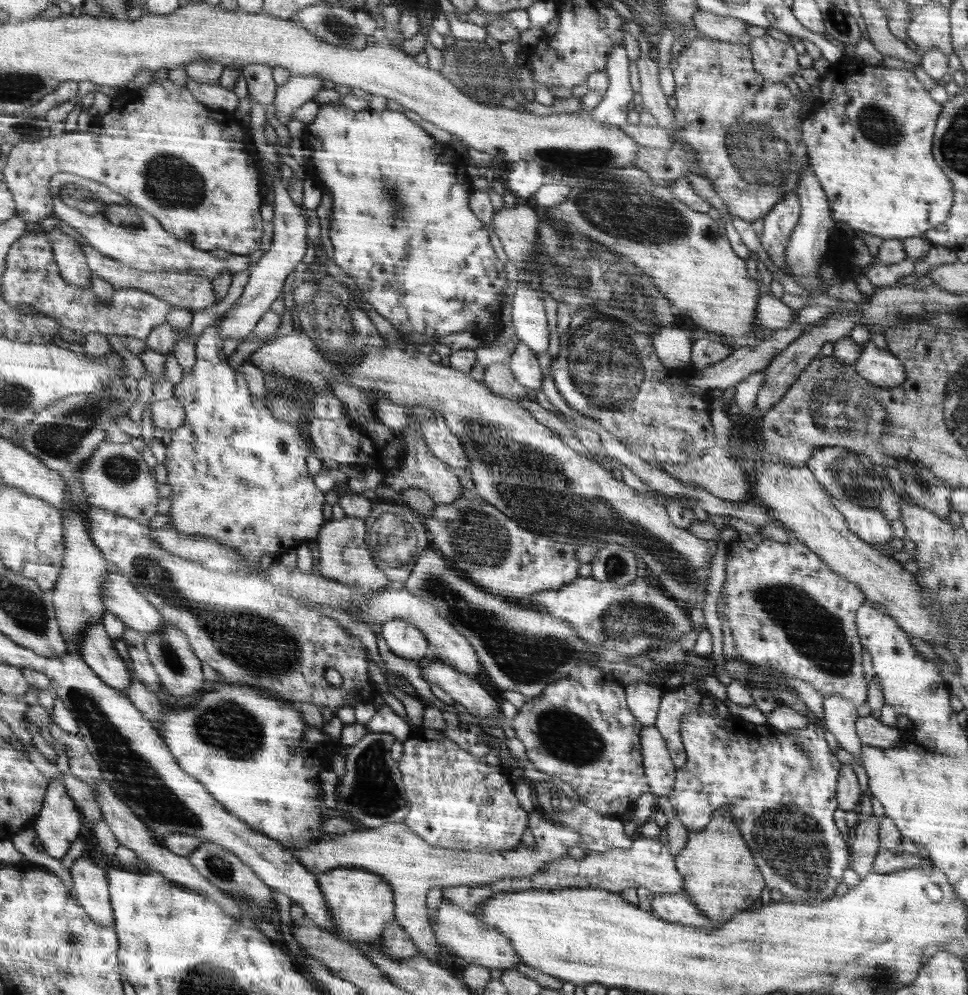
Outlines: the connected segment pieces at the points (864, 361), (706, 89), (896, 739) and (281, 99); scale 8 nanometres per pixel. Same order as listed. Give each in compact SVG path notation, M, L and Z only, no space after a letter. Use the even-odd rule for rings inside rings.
M872 341L861 343L862 354L854 362L855 371L868 383L896 388L904 383L906 372L900 360L888 350L880 350Z
M698 37L691 43L688 43L676 58L670 59L669 68L671 68L675 80L675 91L673 95L676 97L676 100L678 100L673 116L677 126L677 137L671 138L673 145L671 149L667 151L656 147L640 146L635 154L635 166L647 171L656 186L663 187L669 187L679 180L679 178L684 178L687 172L698 174L699 168L701 168L701 170L703 170L703 177L712 184L714 190L718 193L718 196L722 198L722 202L726 204L727 209L732 215L738 216L738 218L742 218L742 220L746 220L747 222L766 217L774 206L783 200L786 194L796 190L800 171L810 167L807 148L803 141L803 134L800 134L800 128L798 128L798 102L796 102L796 98L790 94L790 90L786 88L783 82L775 83L770 81L770 79L766 80L760 76L759 72L755 69L751 45L740 46L736 43L719 41L708 37ZM681 142L689 144L690 151L695 152L695 156L697 156L697 163L690 157L687 157L685 148L680 145Z
M872 715L859 717L855 725L858 740L861 740L863 745L890 748L902 742L902 730L898 727L886 726Z
M294 75L275 92L274 108L280 125L287 124L292 114L306 102L313 101L319 90L322 90L324 78L319 76Z

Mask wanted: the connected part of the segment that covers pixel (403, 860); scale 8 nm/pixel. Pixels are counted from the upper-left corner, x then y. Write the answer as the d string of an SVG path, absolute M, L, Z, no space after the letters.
M532 813L528 827L534 835L536 848L516 846L504 852L460 852L432 846L404 822L386 824L376 829L358 828L346 834L323 834L318 843L306 847L292 847L296 858L314 874L340 867L362 868L384 878L392 886L395 896L395 922L403 928L417 946L420 954L433 960L443 960L440 948L427 916L426 894L435 886L482 886L505 878L533 876L544 870L548 863L568 856L568 848L578 847L582 836L564 826L547 820L543 814Z

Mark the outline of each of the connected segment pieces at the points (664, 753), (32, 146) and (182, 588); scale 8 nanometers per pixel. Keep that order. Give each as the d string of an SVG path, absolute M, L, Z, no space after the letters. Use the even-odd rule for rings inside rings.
M645 725L641 730L641 753L643 767L648 784L649 794L655 800L662 796L670 796L674 790L674 766L666 743L655 726Z
M170 79L163 80L159 83L154 83L149 87L143 87L140 89L140 98L136 102L128 102L128 104L122 104L120 108L113 108L114 112L110 112L106 117L106 124L102 126L102 136L100 136L100 125L93 125L87 131L82 132L80 130L65 131L61 135L52 135L50 138L43 138L42 140L33 140L32 142L21 142L16 144L8 155L8 160L5 165L2 165L2 171L5 174L5 180L8 186L15 194L15 199L18 207L18 214L24 217L24 220L28 222L40 223L41 220L49 216L55 216L54 199L52 196L51 182L57 174L62 172L74 173L82 177L91 178L92 182L105 184L128 197L131 202L148 212L151 212L160 222L163 223L164 228L175 234L182 240L191 242L196 248L205 251L218 250L218 248L224 249L231 254L249 255L252 252L256 252L260 246L260 238L262 238L262 220L260 220L260 206L262 206L262 172L258 168L258 162L254 158L254 148L252 148L253 142L248 142L248 134L246 134L246 128L243 122L240 121L240 142L232 142L226 138L226 128L228 128L228 120L224 120L224 114L222 112L212 112L206 104L198 102L196 96L188 90L185 86L176 84Z
M92 505L89 508L89 531L95 545L118 570L132 580L136 589L148 597L148 600L160 609L165 620L179 626L193 644L196 654L218 671L223 680L256 686L258 690L268 690L278 694L281 701L312 702L320 709L328 706L336 716L338 708L373 704L374 697L380 694L377 685L368 673L367 648L356 636L348 635L338 623L318 611L310 610L300 600L284 594L272 583L259 576L242 576L239 573L223 573L209 569L202 563L182 558L169 551L156 538L153 528L136 519L119 515ZM328 668L334 668L343 678L343 683L334 686L326 681L324 674Z

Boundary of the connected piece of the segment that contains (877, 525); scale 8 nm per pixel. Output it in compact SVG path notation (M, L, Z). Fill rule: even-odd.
M828 494L828 496L831 498L833 507L836 507L843 514L849 529L854 531L864 542L871 543L872 545L889 544L891 542L894 537L892 527L888 523L889 520L884 518L881 510L858 506L854 502L838 500L837 498L833 498L831 494Z

